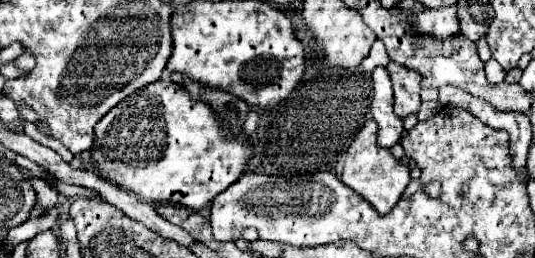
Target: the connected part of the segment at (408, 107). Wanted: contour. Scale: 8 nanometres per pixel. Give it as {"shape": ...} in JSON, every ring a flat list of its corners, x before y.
{"shape":[[394,61,386,65,386,71,392,79,394,87,394,113,398,117,406,117,410,113,418,113,422,99,420,99,420,81,422,75,414,69,406,69]]}

